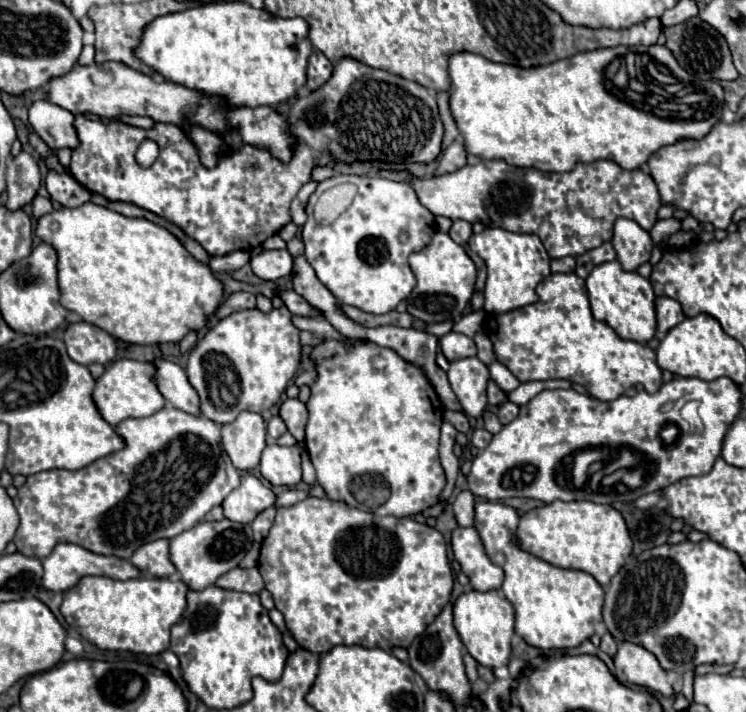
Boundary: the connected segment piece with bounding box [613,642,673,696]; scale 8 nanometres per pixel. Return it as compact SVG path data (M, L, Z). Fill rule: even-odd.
M619 642L613 662L615 678L621 684L631 682L637 686L645 686L651 692L659 692L663 696L669 696L673 692L671 684L665 678L665 670L659 666L657 658L639 644Z

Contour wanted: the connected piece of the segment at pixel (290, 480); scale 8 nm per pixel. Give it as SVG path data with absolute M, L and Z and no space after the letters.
M267 444L261 454L259 472L273 486L295 486L301 480L301 448Z

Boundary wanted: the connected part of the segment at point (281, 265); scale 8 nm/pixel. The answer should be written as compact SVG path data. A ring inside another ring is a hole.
M263 250L251 256L251 268L261 280L279 280L291 274L293 258L287 250Z

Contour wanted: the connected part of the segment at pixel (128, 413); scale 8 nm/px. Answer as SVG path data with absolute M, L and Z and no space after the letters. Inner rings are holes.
M115 360L109 364L105 374L95 380L93 388L93 402L103 416L105 422L111 426L119 424L125 418L143 418L155 414L163 408L165 400L153 384L153 366L149 362L135 362L135 360Z

